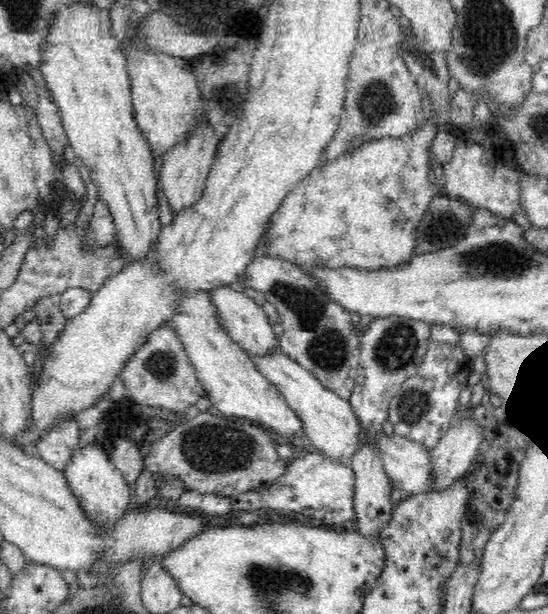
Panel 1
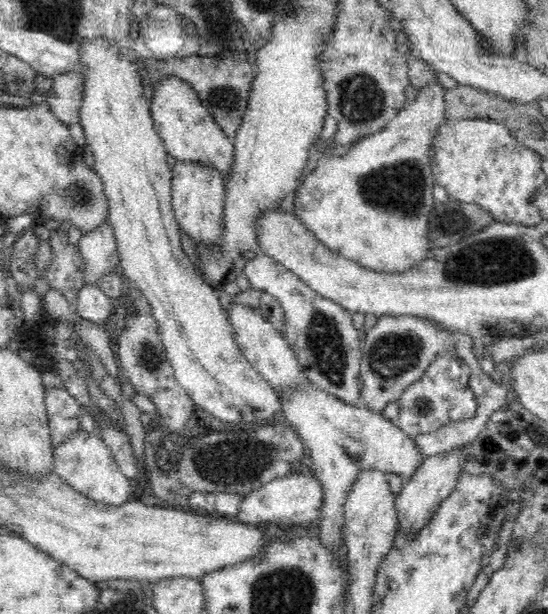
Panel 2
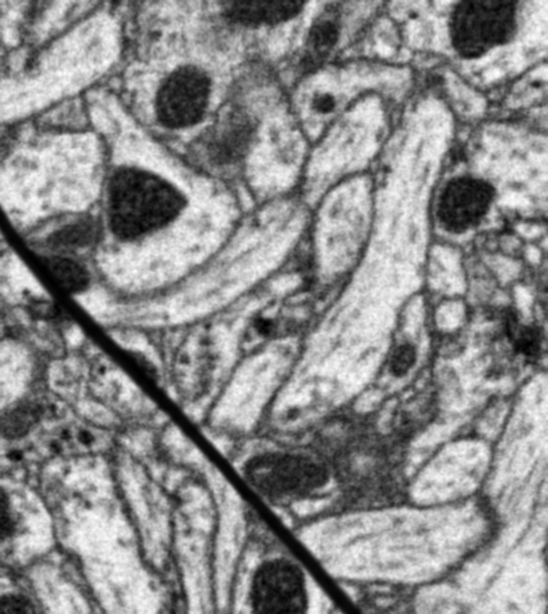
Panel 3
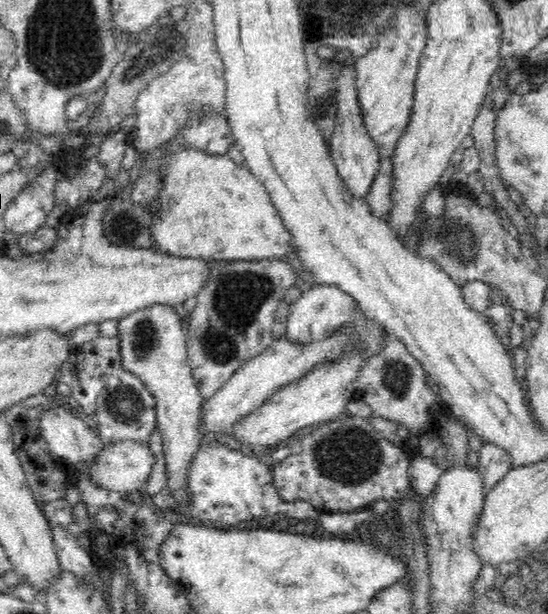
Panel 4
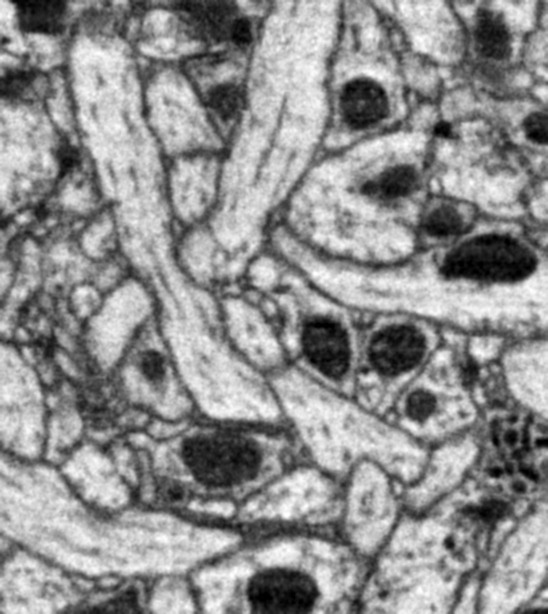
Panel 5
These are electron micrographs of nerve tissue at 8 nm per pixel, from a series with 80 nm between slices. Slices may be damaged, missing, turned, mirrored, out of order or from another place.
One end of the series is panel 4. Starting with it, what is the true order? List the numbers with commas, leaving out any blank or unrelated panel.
4, 1, 5, 2, 3

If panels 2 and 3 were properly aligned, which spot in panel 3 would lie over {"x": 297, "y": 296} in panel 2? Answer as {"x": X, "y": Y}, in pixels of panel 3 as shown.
{"x": 241, "y": 312}

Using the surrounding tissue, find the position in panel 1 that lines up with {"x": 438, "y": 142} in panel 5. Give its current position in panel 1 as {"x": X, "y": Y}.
{"x": 446, "y": 141}

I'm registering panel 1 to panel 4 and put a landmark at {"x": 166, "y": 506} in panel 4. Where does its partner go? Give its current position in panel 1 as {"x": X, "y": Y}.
{"x": 383, "y": 507}

